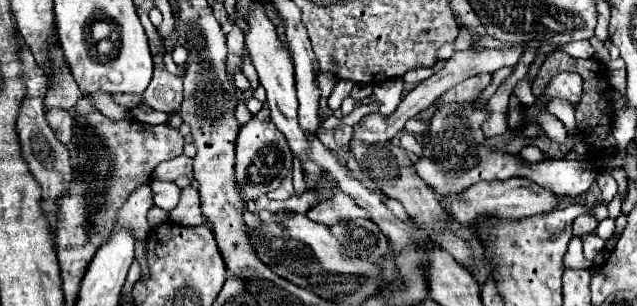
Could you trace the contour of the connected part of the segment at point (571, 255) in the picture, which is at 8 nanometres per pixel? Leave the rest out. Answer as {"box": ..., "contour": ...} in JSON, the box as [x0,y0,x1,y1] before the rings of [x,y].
{"box":[564,236,593,269],"contour":[[[574,236],[568,245],[564,256],[564,266],[576,269],[589,269],[593,265],[583,255],[582,241],[579,236]]]}

